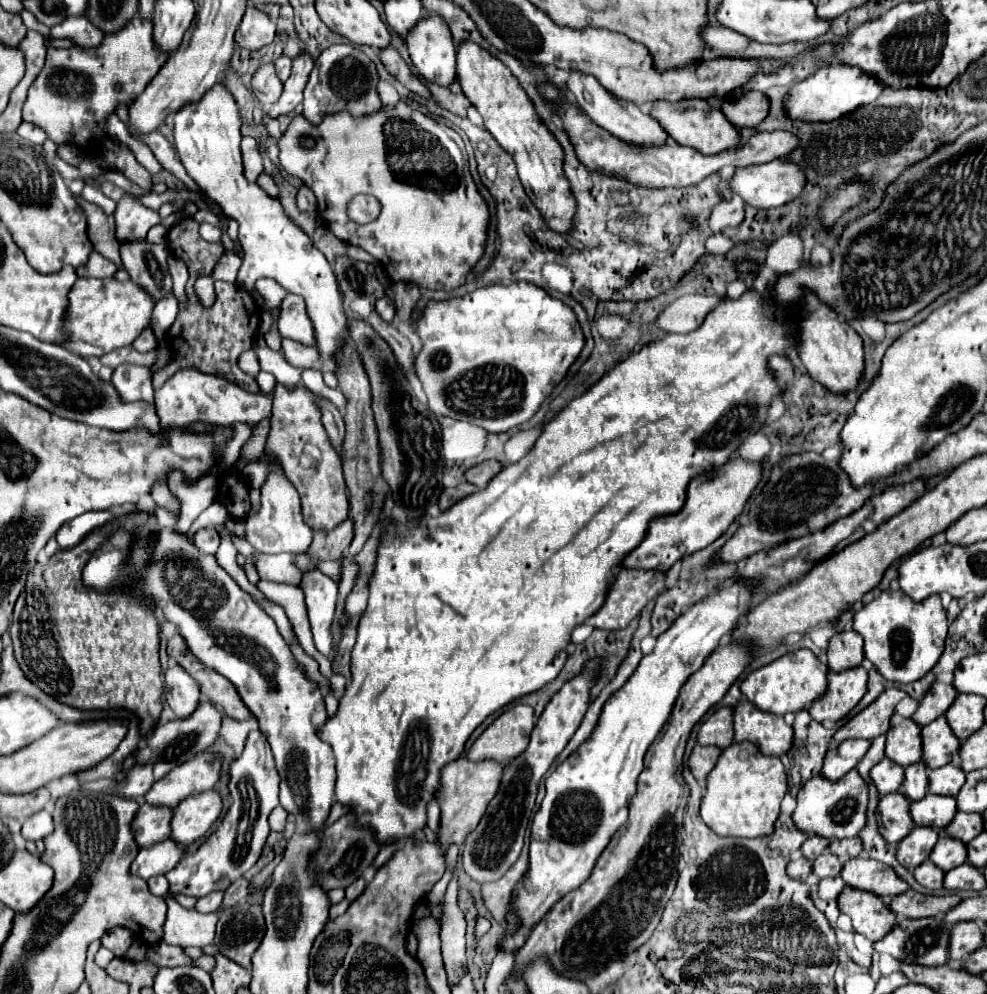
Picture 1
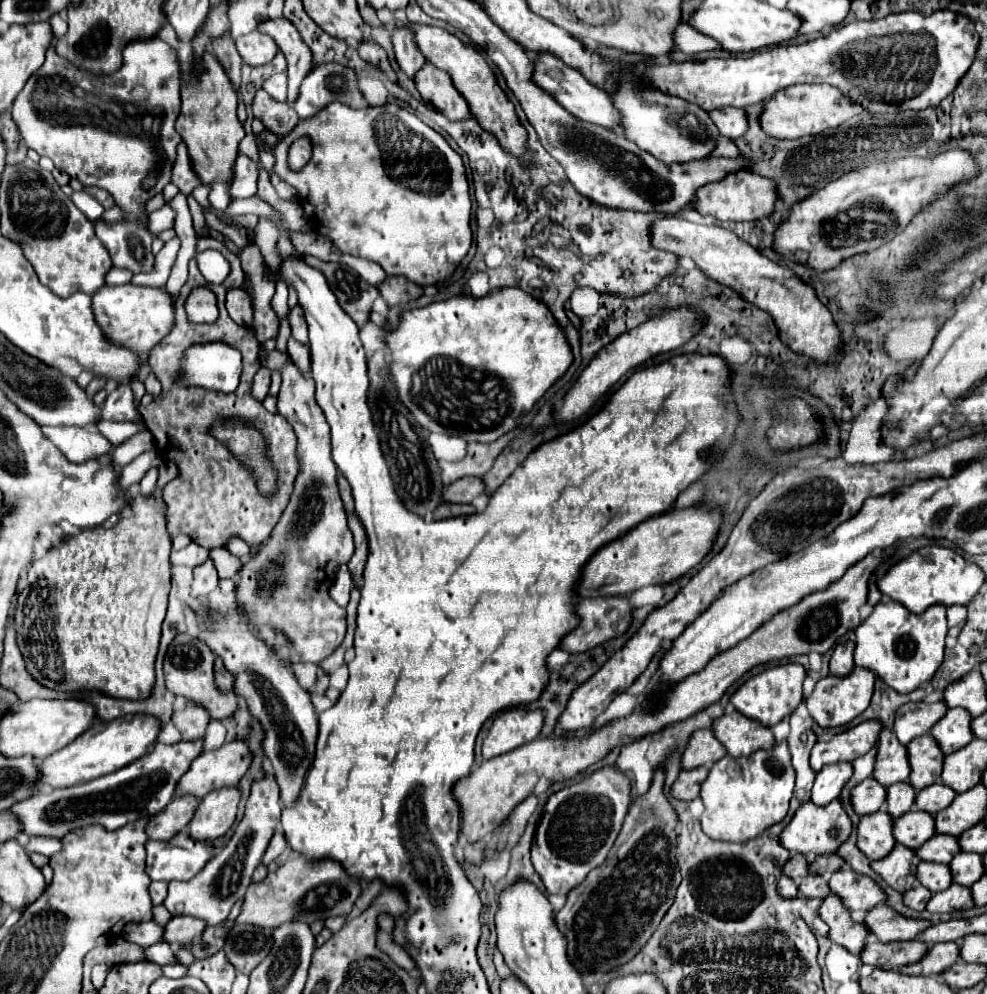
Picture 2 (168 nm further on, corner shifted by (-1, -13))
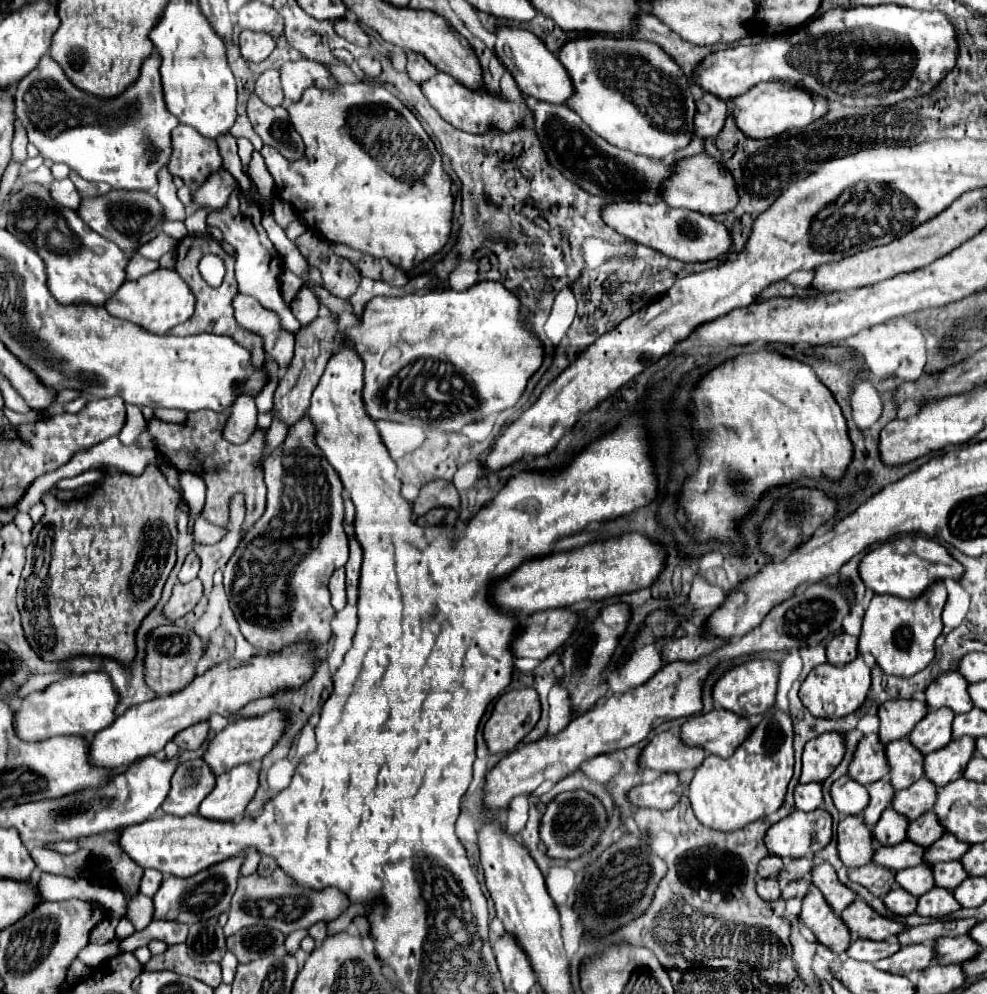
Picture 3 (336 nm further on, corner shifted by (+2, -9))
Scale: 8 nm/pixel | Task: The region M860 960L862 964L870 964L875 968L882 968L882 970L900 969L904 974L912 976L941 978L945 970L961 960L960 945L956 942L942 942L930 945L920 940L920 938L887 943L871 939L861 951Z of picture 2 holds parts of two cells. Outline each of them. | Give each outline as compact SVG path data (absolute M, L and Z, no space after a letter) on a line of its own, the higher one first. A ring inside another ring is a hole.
M920 938L887 943L871 939L861 951L860 960L862 964L870 964L882 970L901 969L920 962L929 947L930 944Z
M942 942L930 945L925 958L904 966L900 971L912 976L941 978L945 970L960 960L960 945L956 942Z

